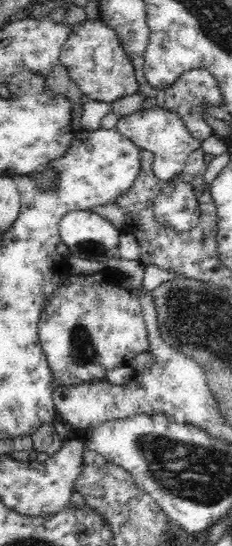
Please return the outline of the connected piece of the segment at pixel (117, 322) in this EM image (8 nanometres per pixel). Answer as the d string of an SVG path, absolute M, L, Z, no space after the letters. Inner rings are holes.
M107 268L90 274L69 272L43 309L38 322L38 334L55 385L71 387L77 383L105 381L107 371L115 369L117 365L129 366L137 353L149 352L150 343L140 299L126 282L117 278L117 275L121 275L117 270Z

